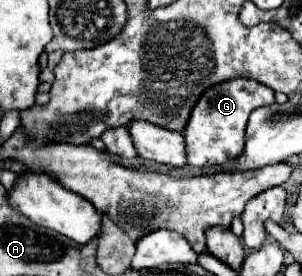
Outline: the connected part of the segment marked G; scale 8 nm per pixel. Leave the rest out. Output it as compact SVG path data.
M235 77L233 81L223 81L221 85L213 85L201 93L189 121L185 123L183 137L185 137L185 153L187 163L205 167L205 165L219 165L227 159L239 155L243 151L243 129L247 125L247 117L253 109L275 103L273 89L261 85L259 81L249 81L245 77Z

